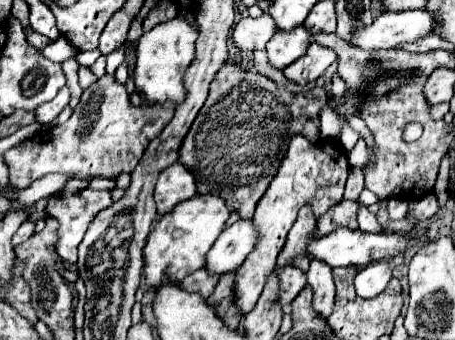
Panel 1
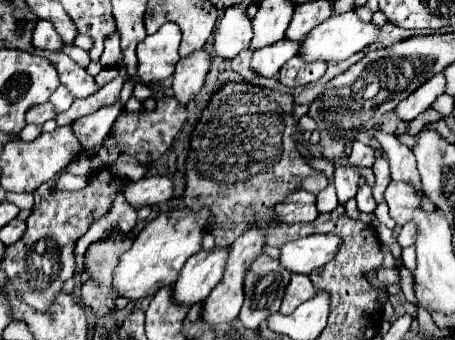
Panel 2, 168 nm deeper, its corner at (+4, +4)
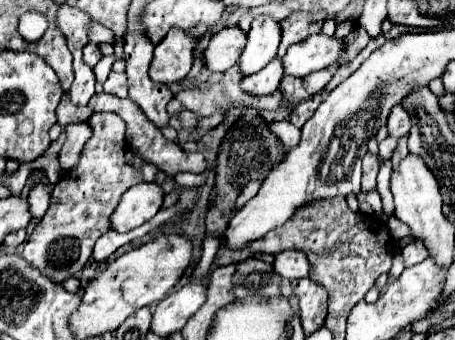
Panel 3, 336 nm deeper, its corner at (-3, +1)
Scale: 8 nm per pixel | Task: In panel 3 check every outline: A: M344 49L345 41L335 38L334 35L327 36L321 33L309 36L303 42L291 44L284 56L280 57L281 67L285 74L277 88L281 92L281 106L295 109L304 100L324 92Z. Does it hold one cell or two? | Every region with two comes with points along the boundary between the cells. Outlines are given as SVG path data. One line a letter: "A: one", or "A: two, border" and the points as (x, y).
A: two, border (333, 68), (328, 67), (312, 71), (302, 78), (285, 75)

